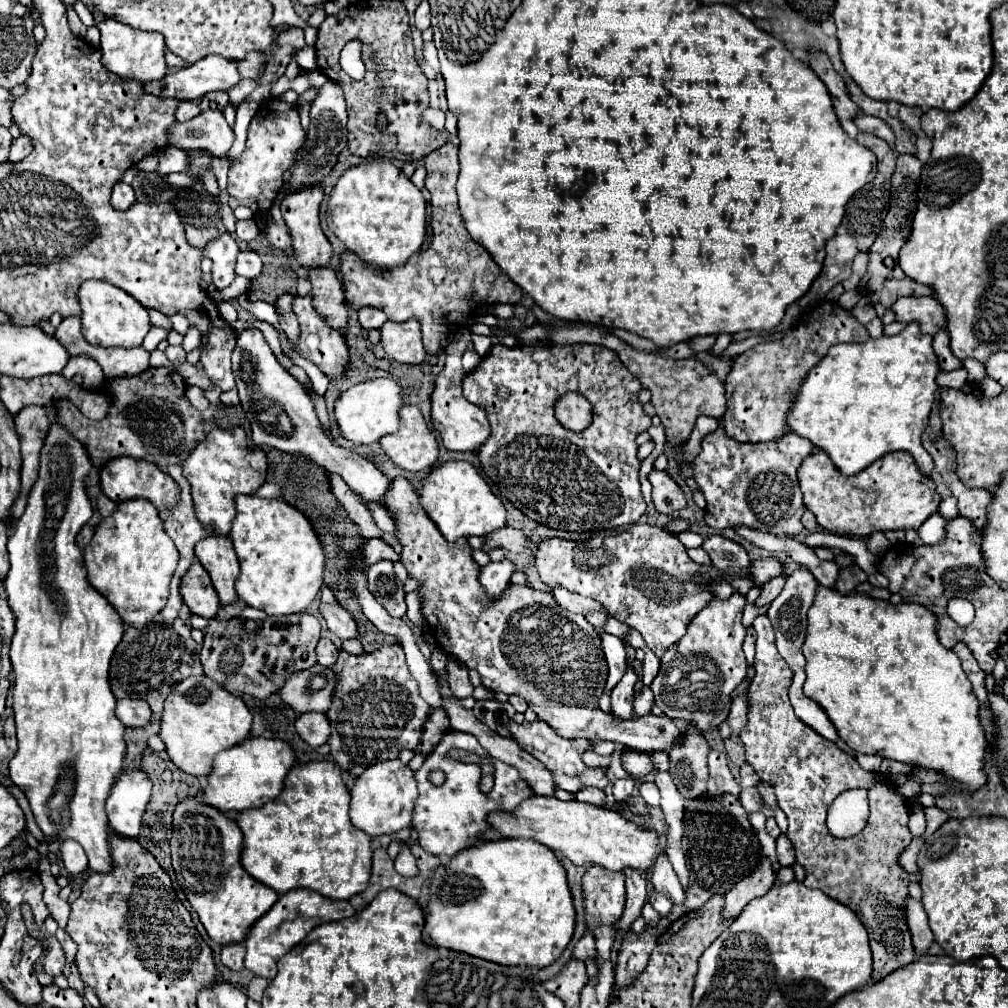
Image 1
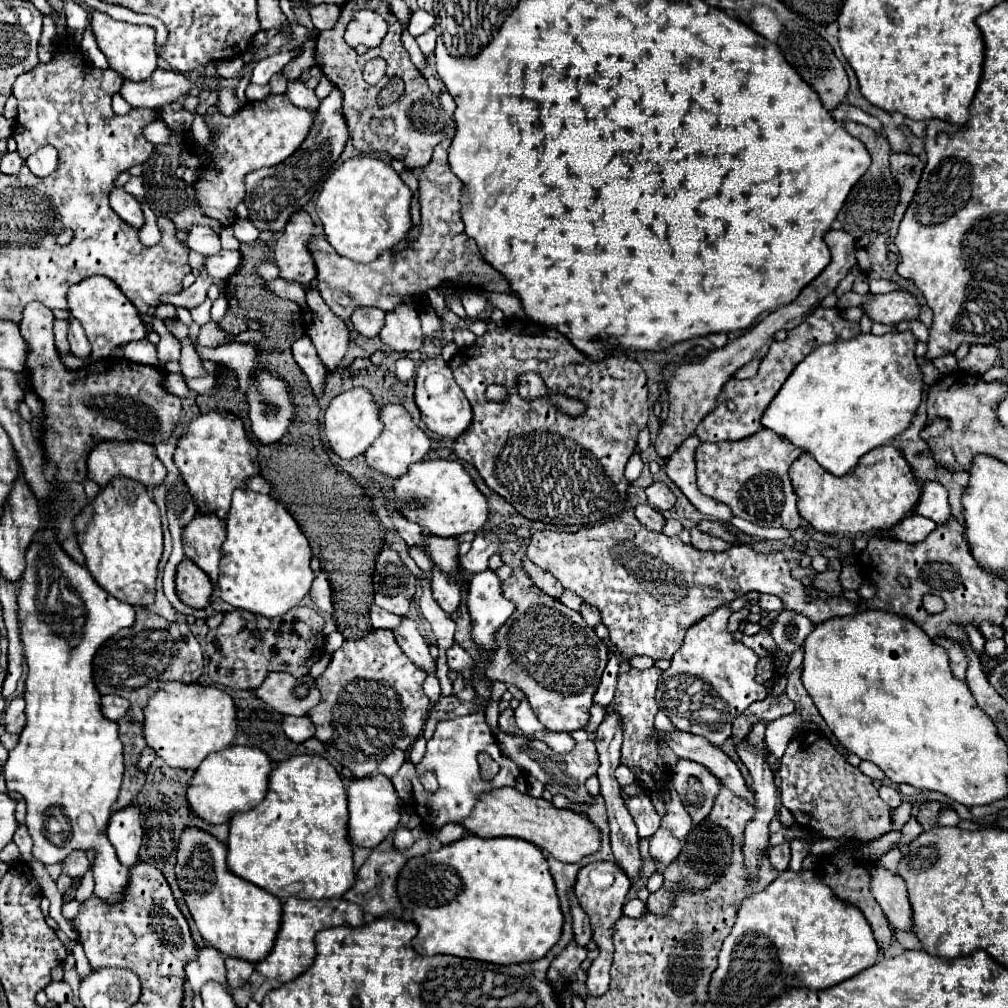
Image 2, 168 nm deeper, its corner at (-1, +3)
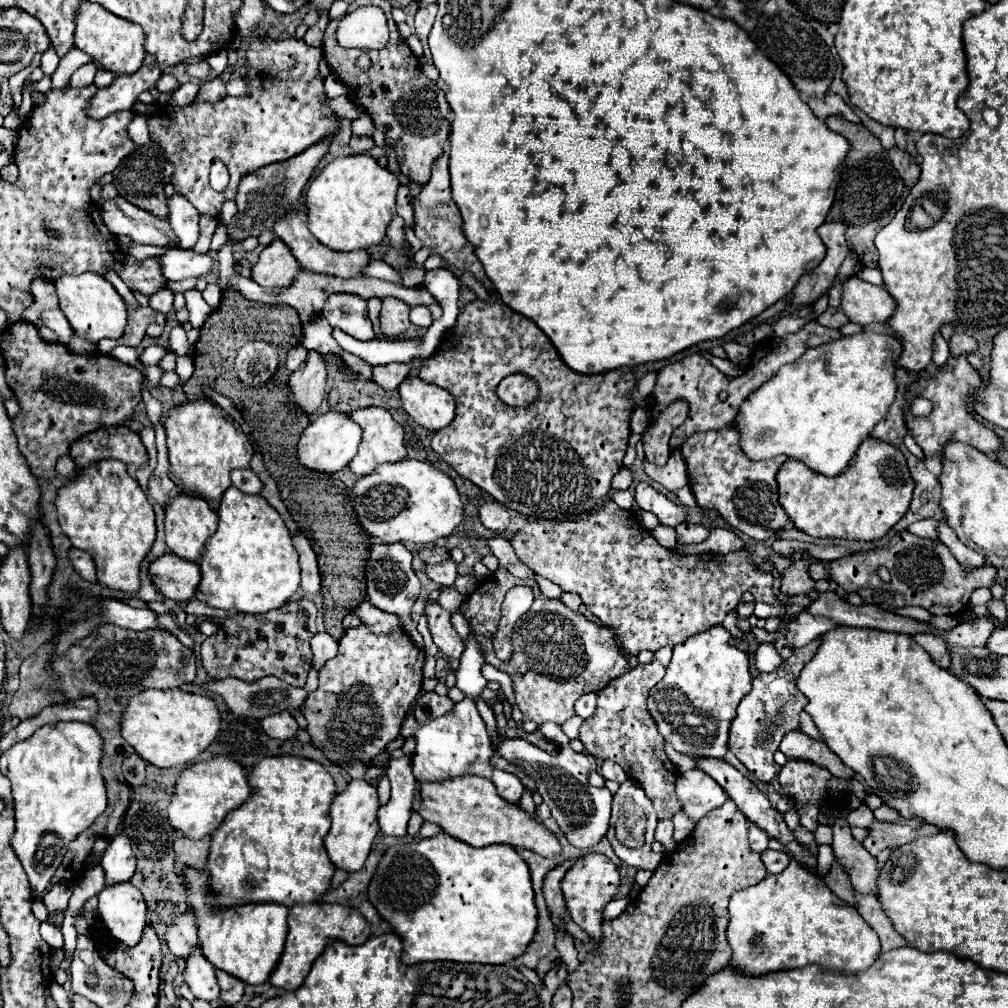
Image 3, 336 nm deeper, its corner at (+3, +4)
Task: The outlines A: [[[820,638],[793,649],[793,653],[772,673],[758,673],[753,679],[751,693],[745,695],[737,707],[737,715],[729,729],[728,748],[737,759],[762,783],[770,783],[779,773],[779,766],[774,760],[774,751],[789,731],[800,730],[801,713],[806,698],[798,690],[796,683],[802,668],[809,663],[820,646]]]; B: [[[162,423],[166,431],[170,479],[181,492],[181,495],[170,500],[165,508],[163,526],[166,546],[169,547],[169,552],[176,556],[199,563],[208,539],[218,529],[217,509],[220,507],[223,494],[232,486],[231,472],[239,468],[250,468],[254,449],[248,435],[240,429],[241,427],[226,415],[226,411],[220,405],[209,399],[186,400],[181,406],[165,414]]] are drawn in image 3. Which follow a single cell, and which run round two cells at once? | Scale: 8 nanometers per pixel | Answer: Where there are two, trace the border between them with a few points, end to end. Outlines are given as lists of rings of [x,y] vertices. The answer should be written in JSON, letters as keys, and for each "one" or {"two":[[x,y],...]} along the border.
{"A":"one","B":{"two":[[181,494],[191,493],[200,496],[216,512]]}}

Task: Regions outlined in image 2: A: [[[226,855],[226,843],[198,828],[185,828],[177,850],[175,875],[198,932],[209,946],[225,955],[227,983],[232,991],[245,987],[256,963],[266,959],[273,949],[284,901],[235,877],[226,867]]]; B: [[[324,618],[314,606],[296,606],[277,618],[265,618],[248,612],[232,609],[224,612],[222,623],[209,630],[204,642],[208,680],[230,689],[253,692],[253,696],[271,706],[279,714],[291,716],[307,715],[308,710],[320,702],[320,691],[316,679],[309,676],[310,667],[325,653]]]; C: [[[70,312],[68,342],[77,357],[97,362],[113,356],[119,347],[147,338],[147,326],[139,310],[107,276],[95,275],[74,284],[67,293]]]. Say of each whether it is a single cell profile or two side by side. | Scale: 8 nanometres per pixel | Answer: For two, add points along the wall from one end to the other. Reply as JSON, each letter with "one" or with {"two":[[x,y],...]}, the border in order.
{"A":{"two":[[225,957],[238,957],[250,961],[254,965]]},"B":{"two":[[308,675],[295,676],[283,671],[273,670],[251,691]]},"C":{"two":[[71,315],[79,321],[89,341],[89,358]]}}

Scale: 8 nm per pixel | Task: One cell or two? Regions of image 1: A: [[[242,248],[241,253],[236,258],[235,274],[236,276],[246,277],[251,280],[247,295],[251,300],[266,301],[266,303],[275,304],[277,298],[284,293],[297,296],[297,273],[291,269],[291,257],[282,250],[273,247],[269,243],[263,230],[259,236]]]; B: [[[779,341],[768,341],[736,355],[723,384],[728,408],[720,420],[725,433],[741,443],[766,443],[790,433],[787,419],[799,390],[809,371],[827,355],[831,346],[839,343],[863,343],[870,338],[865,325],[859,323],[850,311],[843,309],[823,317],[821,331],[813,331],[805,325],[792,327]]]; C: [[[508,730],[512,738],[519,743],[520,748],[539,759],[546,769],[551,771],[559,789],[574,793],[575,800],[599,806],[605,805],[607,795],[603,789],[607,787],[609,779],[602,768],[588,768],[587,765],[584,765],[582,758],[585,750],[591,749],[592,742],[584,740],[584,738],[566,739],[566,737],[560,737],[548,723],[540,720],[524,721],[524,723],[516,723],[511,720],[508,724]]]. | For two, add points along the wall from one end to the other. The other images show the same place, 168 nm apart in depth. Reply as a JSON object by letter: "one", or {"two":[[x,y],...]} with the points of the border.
{"A":{"two":[[246,248],[255,250],[263,264],[262,270],[251,280]]},"B":"one","C":{"two":[[602,790],[595,787],[586,787],[575,794]]}}

